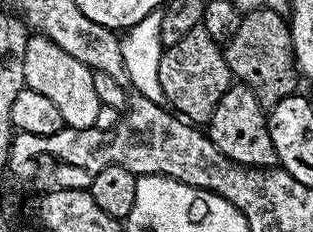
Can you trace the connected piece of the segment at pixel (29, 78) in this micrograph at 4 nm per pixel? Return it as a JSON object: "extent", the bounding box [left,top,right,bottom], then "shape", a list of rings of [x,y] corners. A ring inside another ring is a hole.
{"extent":[23,35,101,131],"shape":[[[42,35],[30,36],[27,52],[23,58],[23,79],[25,88],[39,91],[39,95],[47,95],[51,103],[63,115],[66,126],[71,130],[84,131],[94,128],[95,118],[99,115],[101,100],[95,95],[94,71],[89,69],[74,56],[67,54],[49,37]]]}

